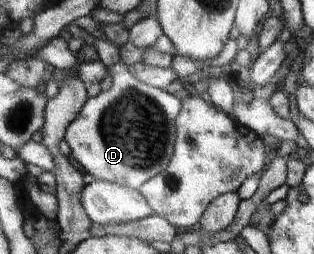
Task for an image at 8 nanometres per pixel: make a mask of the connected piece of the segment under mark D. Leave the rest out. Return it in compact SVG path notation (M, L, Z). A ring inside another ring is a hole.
M122 61L108 67L107 72L112 76L112 86L86 100L81 112L66 128L63 138L70 146L76 163L90 173L92 179L123 183L126 187L139 190L144 183L166 170L171 163L175 147L175 119L179 115L182 101L161 88L135 79Z

